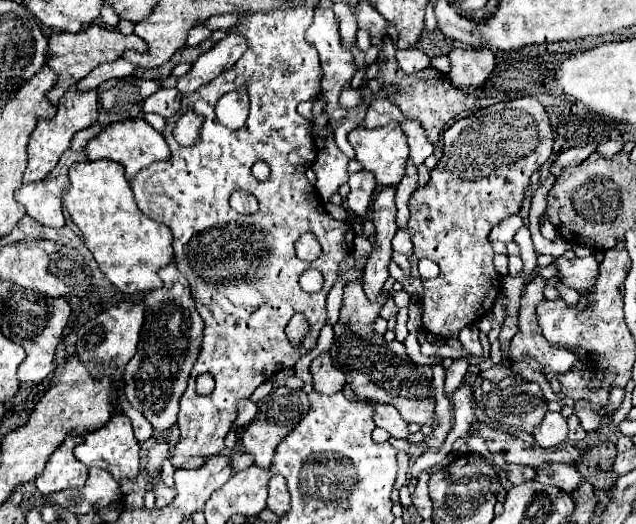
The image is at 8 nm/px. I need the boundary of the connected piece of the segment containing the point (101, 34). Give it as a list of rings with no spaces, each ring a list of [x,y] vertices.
[[[89,25],[89,29],[81,31],[81,33],[55,33],[49,37],[49,57],[47,57],[47,65],[51,69],[57,69],[57,73],[61,73],[57,85],[51,89],[49,93],[49,101],[53,101],[53,105],[59,103],[59,99],[77,85],[77,81],[81,81],[81,77],[87,77],[95,67],[99,67],[101,63],[109,63],[109,61],[117,61],[119,57],[123,57],[125,51],[139,51],[145,53],[147,45],[145,41],[141,41],[137,35],[123,35],[117,29],[105,29],[99,25]]]

